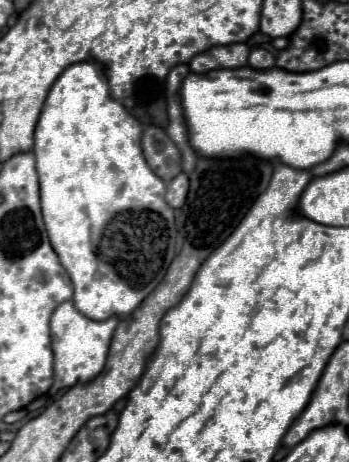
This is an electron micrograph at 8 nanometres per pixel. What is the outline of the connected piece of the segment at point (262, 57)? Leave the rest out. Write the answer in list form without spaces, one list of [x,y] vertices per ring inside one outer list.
[[[253,49],[249,55],[249,65],[253,69],[271,69],[275,65],[275,57],[267,49]]]

